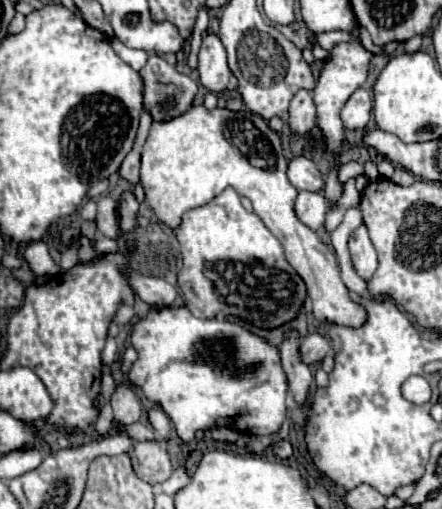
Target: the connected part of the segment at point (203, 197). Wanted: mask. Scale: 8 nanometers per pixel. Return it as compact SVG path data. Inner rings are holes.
M192 106L178 118L172 118L166 122L152 122L150 134L142 146L140 180L142 180L142 188L146 192L146 202L168 228L176 228L180 224L180 216L186 210L208 204L212 198L216 198L228 186L234 188L240 196L250 198L254 212L262 218L266 228L280 240L280 244L284 246L284 252L286 252L286 260L294 266L294 270L304 280L306 292L312 300L314 316L324 324L338 322L344 326L362 326L362 322L366 320L366 312L362 310L362 306L358 306L356 302L350 300L348 288L344 286L344 282L340 278L340 268L338 268L334 252L316 236L314 230L304 226L294 214L294 198L298 196L298 190L288 182L286 168L288 168L288 160L284 158L280 134L274 132L264 122L262 116L258 116L250 110L232 112L228 108L208 110L204 106Z

